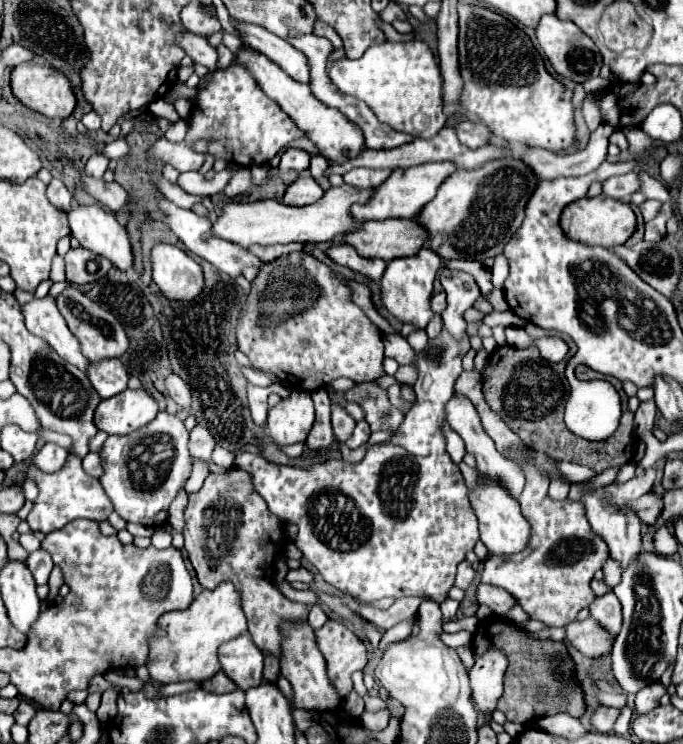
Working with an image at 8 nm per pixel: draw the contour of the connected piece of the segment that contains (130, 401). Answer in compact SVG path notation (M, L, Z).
M125 390L99 402L95 426L109 436L127 436L149 424L157 412L157 402L145 390Z

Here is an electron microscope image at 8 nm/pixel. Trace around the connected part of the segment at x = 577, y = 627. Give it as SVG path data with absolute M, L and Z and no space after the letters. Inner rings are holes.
M587 618L583 622L573 620L563 628L565 628L565 640L569 640L587 658L599 658L605 652L609 652L609 648L611 648L613 636L609 636L591 618Z

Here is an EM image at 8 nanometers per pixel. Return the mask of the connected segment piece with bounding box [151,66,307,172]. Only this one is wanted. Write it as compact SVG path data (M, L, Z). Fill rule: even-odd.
M229 66L225 70L217 70L213 80L197 94L189 114L185 140L173 144L167 138L159 138L151 148L153 160L169 162L179 172L199 170L205 162L205 154L195 154L191 144L205 136L211 140L207 154L215 160L235 162L241 166L265 166L281 148L307 134L295 126L295 122L281 110L275 100L265 96L257 82L251 80L249 72L245 72L241 66Z

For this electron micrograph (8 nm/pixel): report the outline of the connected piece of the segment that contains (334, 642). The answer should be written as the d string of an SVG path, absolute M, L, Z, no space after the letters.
M327 620L327 624L315 632L317 646L327 662L327 676L337 694L345 698L353 690L351 674L363 670L367 664L365 644L341 622Z

